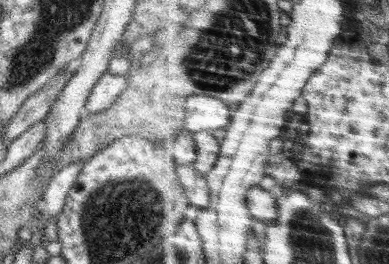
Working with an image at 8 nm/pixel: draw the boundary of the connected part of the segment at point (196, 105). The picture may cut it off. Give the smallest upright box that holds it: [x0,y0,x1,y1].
[186,96,232,132]

